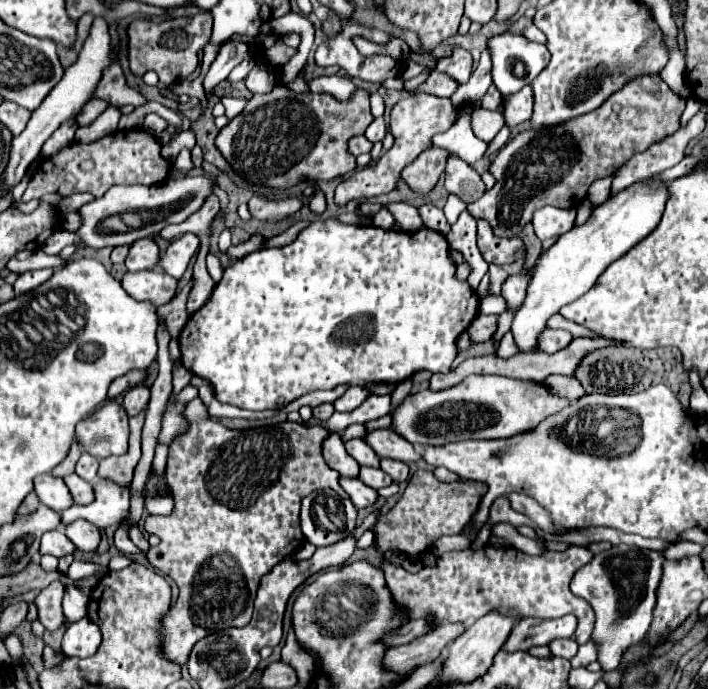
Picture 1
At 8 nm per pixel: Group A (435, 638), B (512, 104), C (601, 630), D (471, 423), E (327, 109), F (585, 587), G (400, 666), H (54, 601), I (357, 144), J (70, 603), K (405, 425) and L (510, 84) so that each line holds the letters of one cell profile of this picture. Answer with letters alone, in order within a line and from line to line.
A G
B
C F
D K
E
H
I
J
L

